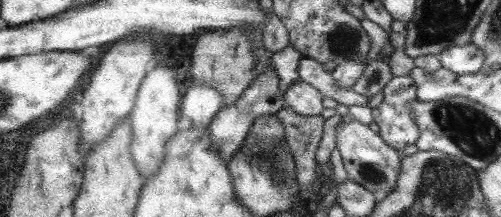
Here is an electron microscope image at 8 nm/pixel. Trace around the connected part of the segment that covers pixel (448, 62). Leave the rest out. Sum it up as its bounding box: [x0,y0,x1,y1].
[437,43,483,74]

